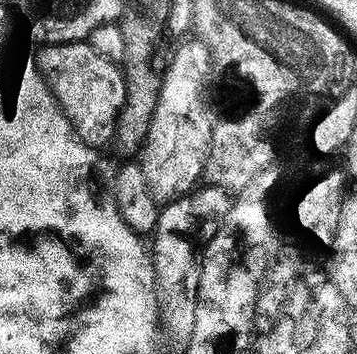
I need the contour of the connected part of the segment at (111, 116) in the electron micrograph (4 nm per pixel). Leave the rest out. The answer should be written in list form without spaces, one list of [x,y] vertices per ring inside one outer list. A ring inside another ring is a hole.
[[[87,43],[45,45],[34,57],[44,82],[56,97],[56,102],[70,119],[74,131],[90,148],[104,151],[111,146],[116,132],[116,120],[128,101],[128,84],[117,62],[98,55]]]

